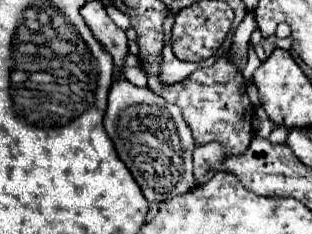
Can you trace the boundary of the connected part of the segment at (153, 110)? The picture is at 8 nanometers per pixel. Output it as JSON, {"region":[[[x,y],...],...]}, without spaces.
{"region":[[[116,79],[108,95],[104,127],[148,201],[168,201],[188,193],[196,185],[192,177],[192,133],[180,109],[148,87],[136,87],[128,79]]]}

